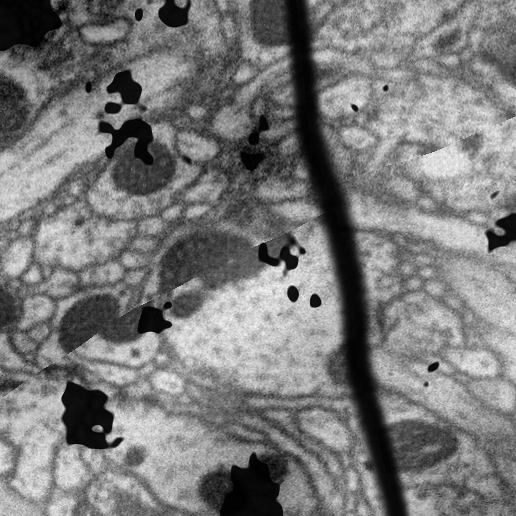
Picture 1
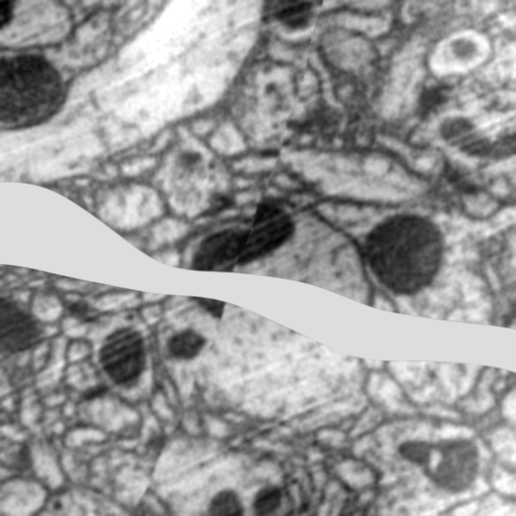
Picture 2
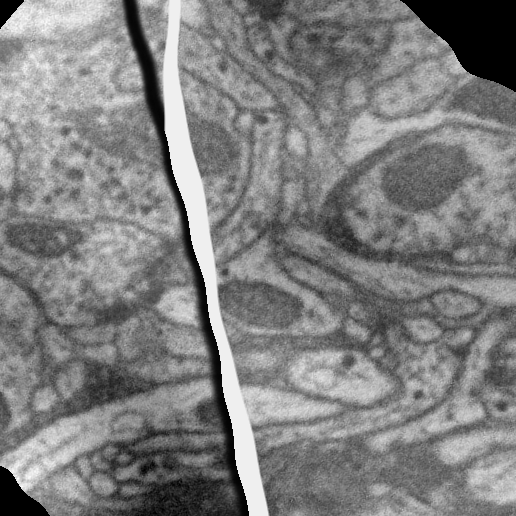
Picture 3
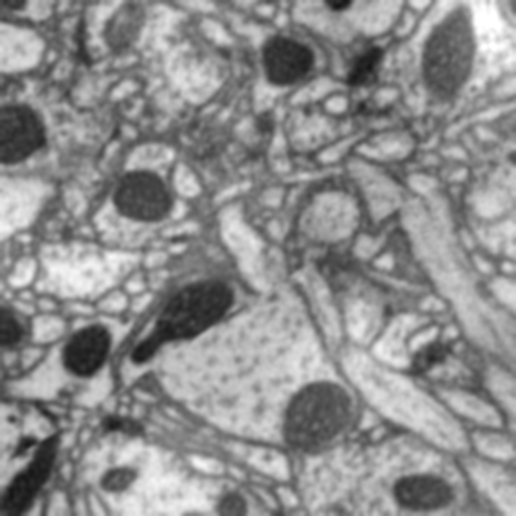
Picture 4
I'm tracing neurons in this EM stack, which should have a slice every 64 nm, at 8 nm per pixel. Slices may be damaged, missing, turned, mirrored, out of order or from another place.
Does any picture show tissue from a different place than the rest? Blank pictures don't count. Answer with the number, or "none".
3

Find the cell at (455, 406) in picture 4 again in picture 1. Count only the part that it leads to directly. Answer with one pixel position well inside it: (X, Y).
(478, 364)

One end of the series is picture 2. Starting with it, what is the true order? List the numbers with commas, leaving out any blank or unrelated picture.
2, 1, 4

